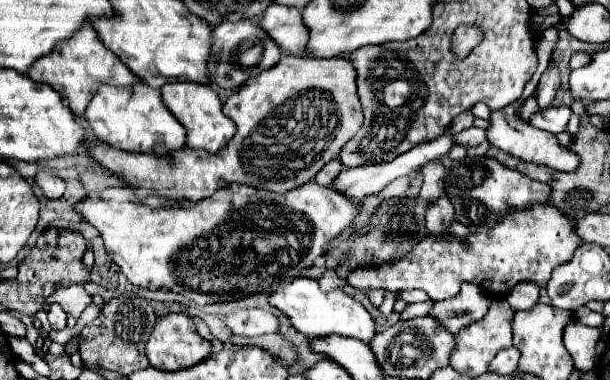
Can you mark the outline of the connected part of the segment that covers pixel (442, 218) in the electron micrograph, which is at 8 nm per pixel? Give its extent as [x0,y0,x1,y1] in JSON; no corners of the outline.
[426,195,456,237]

